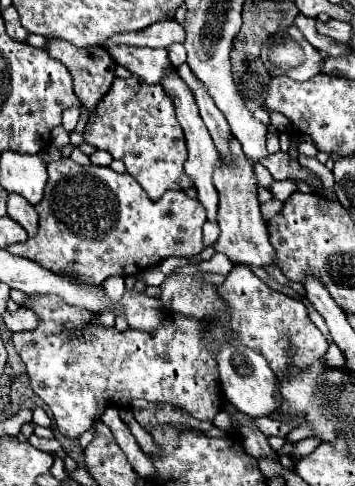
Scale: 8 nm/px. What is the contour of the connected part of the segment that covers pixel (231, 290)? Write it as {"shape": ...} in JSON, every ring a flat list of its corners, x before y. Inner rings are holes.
{"shape":[[235,264,235,268,225,278,225,282,219,286,219,292,233,314,227,326,229,334,233,334,233,340,255,352,261,352,275,374,281,374,291,364,287,356,287,350,291,346,297,348,297,358,293,358,297,370,313,364,317,358,321,358,327,352,329,344,321,334,321,330,311,322,305,304,269,288,247,266]]}

